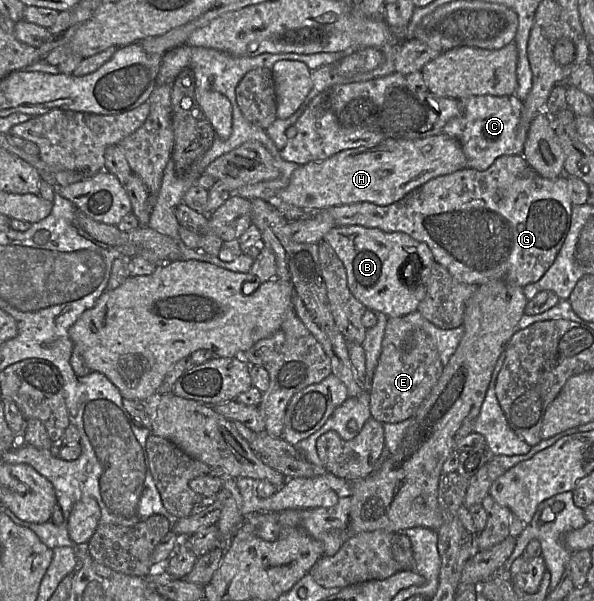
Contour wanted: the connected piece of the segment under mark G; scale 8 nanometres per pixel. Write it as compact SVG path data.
M521 154L503 155L498 157L489 168L483 171L464 168L450 174L433 178L390 205L380 206L370 202L359 202L325 208L323 210L313 212L312 216L318 213L328 213L332 217L335 227L360 225L366 228L377 228L384 232L406 233L413 239L426 243L431 250L435 261L444 266L459 282L470 285L482 285L493 280L502 280L511 285L524 287L527 284L538 281L551 266L568 233L573 204L570 200L567 188L567 177L568 176L566 174L563 174L555 179L544 178L528 165Z

